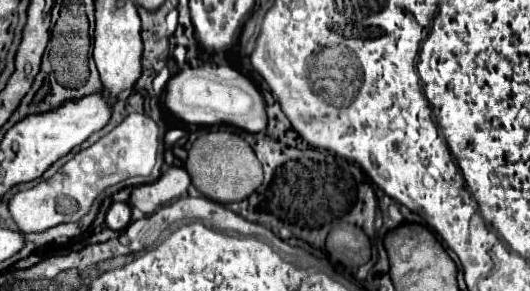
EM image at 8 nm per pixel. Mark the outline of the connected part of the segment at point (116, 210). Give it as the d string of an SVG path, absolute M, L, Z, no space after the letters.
M114 202L106 214L106 226L112 230L124 230L130 224L132 208L124 202Z

